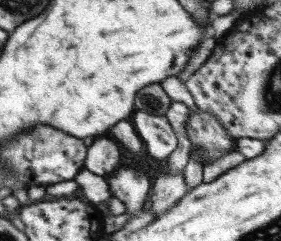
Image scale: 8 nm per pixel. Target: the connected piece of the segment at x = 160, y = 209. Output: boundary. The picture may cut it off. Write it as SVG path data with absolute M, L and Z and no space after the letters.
M166 171L151 181L148 195L148 199L151 200L150 209L157 215L163 214L186 192L182 171L176 171L176 173Z

